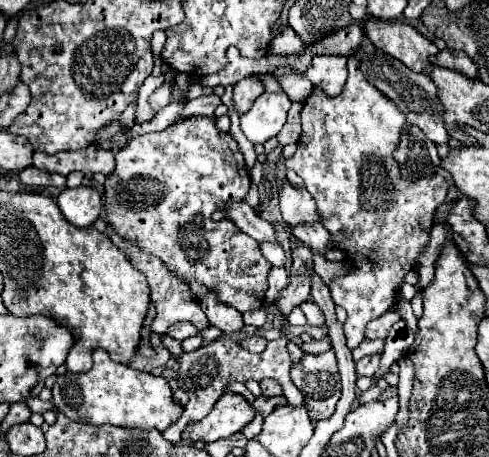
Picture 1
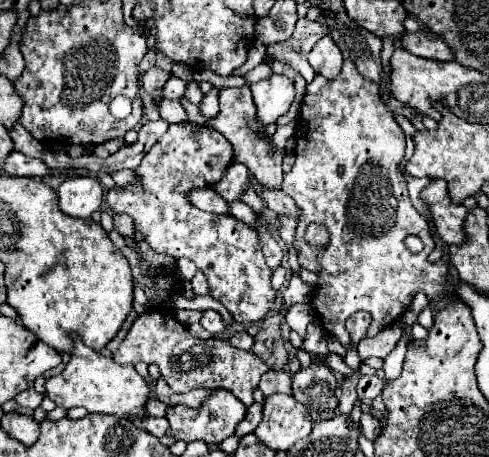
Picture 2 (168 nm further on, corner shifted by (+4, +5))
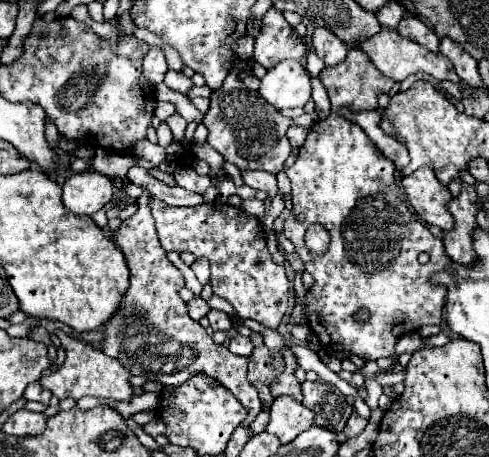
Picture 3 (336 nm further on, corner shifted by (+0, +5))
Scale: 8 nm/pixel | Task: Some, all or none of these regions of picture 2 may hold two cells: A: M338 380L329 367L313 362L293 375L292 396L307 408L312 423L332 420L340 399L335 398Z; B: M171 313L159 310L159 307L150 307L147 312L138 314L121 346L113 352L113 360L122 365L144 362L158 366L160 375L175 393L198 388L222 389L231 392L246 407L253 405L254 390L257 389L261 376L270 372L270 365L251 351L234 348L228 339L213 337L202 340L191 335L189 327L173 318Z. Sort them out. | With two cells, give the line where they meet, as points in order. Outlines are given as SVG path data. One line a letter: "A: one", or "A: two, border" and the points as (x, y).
A: one
B: one

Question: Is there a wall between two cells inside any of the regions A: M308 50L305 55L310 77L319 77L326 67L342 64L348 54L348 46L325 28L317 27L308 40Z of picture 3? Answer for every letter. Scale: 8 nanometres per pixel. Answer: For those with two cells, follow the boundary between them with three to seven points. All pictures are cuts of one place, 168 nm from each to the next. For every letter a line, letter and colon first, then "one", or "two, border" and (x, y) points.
A: two, border (309, 46), (317, 56), (326, 66)

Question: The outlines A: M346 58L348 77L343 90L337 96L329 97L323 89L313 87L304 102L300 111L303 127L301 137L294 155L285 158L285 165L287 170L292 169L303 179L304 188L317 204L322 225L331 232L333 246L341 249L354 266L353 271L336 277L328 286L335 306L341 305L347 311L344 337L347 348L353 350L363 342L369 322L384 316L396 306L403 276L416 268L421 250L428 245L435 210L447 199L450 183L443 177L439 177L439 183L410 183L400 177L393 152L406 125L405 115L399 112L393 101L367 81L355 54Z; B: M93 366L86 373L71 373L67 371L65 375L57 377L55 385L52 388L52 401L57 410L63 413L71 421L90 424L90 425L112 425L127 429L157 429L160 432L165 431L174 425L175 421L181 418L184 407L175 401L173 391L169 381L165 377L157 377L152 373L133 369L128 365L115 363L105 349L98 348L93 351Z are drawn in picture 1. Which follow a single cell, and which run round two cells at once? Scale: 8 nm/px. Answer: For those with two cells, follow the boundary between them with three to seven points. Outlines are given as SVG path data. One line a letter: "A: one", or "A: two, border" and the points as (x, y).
A: one
B: one

